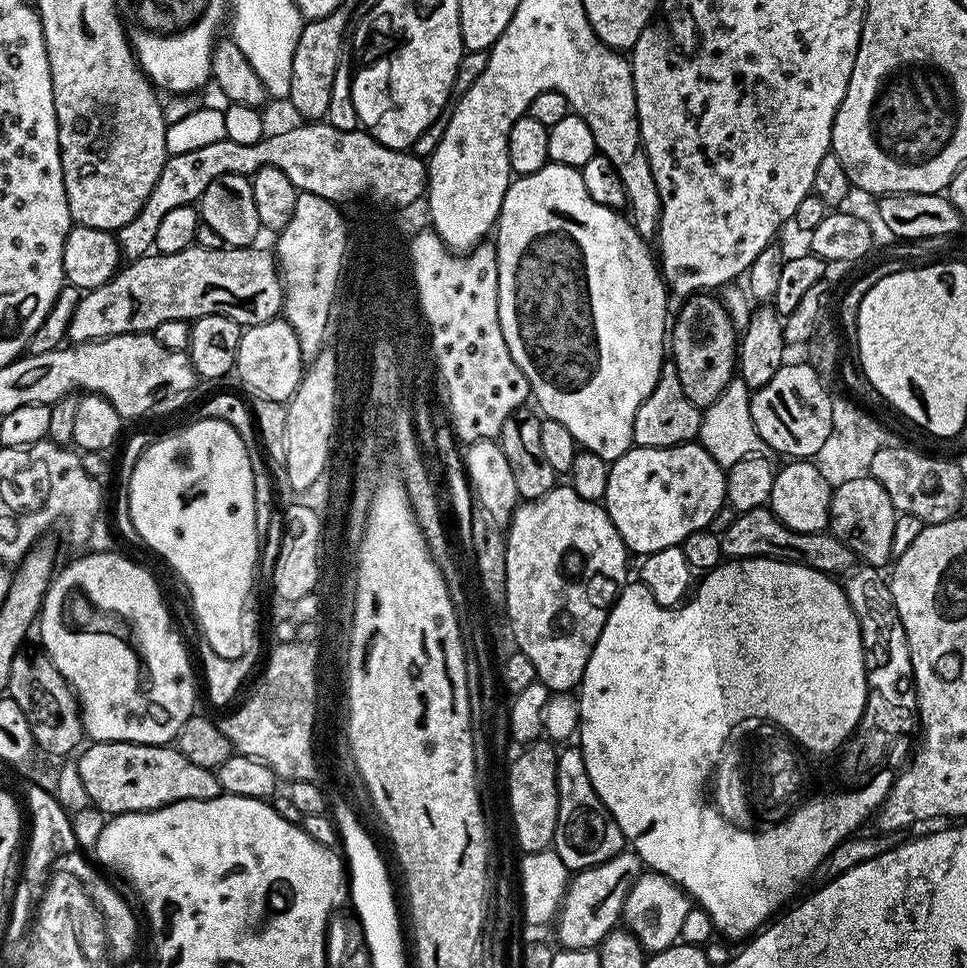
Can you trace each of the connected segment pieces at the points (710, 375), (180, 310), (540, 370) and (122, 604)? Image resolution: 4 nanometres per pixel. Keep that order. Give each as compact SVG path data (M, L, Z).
M709 293L687 297L670 330L670 356L678 370L678 378L687 400L698 409L713 404L736 372L738 354L735 324L728 316L721 299Z
M193 246L178 254L137 256L102 286L81 295L74 318L70 318L68 340L77 345L131 332L152 334L162 322L191 322L203 316L230 318L241 326L275 320L284 307L284 282L275 255L256 247Z
M549 162L534 174L516 176L513 179L502 198L502 210L494 229L494 243L498 254L498 318L502 326L502 338L506 338L506 346L510 346L510 358L514 358L522 374L526 374L534 404L536 400L537 406L544 411L543 415L554 422L562 422L562 426L570 430L583 451L598 454L598 458L609 462L626 454L633 447L634 418L638 414L638 406L642 406L642 402L646 402L646 398L654 390L660 377L660 368L666 362L666 329L670 324L670 292L661 269L653 253L652 256L648 253L649 245L634 230L631 219L627 215L620 215L624 214L590 198L590 190L586 190L586 182L582 182L579 168Z
M116 550L89 551L88 556L80 556L77 560L70 561L64 569L61 567L53 575L52 584L44 595L44 604L40 607L38 632L40 628L41 642L39 641L39 643L42 645L43 651L47 652L49 658L54 662L54 666L68 681L72 691L76 693L84 717L84 731L89 737L92 736L93 741L125 740L131 744L171 745L175 741L178 730L182 730L182 722L186 722L194 714L195 708L192 707L196 704L196 684L198 688L198 680L197 677L196 680L192 677L192 664L188 661L188 652L184 649L179 634L172 629L172 620L168 617L168 608L164 605L164 596L160 593L155 578L142 565L135 564L134 561L127 560L124 556L119 556L117 552Z

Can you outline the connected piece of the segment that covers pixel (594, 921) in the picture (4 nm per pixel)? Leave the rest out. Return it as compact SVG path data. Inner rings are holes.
M625 850L612 860L575 873L569 879L564 900L554 917L556 936L560 939L559 947L595 949L599 946L612 933L613 928L621 923L624 903L641 871L640 857L631 850Z

